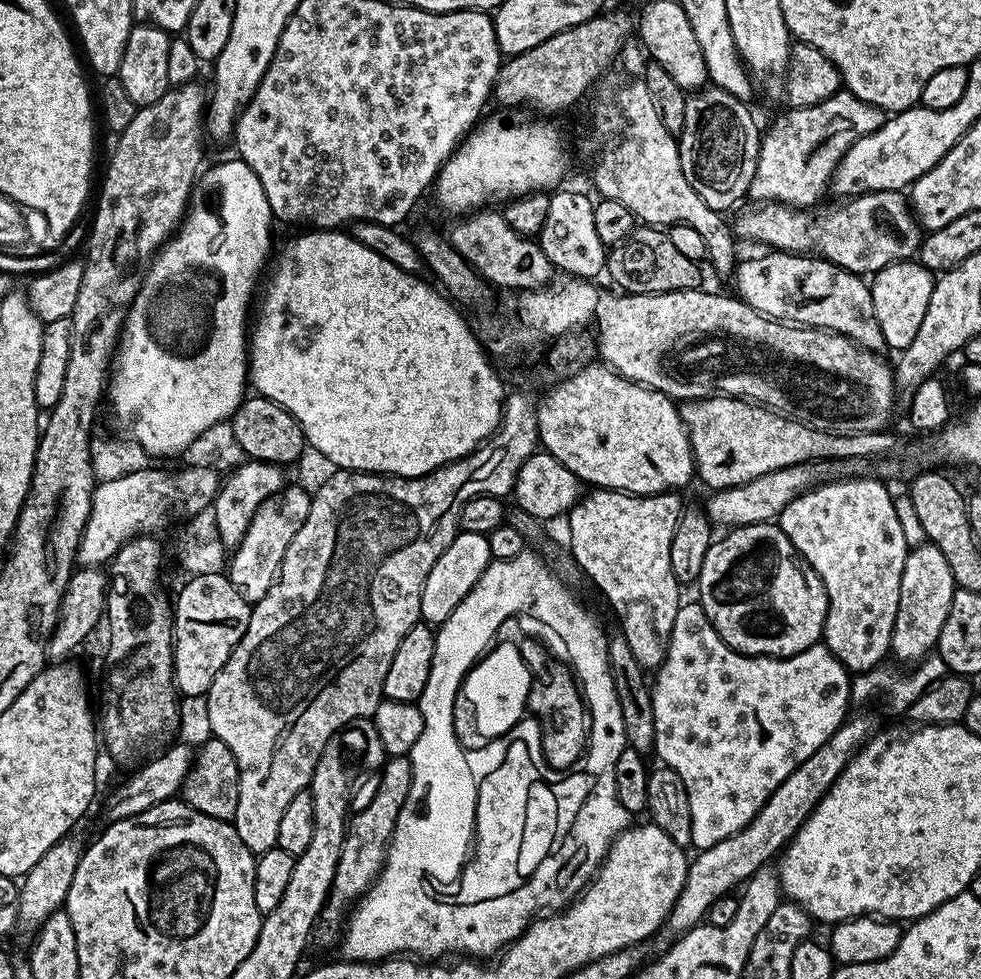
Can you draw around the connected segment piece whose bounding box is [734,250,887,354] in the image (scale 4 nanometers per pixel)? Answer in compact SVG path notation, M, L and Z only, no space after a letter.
M770 250L764 256L739 261L735 280L739 299L769 319L836 332L877 354L887 349L874 313L872 289L857 273L808 254Z

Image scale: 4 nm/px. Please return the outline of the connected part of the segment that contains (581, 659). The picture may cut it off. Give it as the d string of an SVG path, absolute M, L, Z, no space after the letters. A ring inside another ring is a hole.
M525 550L522 554L518 554L509 560L492 560L482 574L482 578L478 578L474 590L470 590L470 594L466 594L466 598L462 598L462 602L458 602L454 614L450 614L450 618L446 618L446 622L439 625L436 632L436 645L434 646L434 662L430 666L430 678L426 682L426 690L420 695L418 701L424 719L424 729L422 730L422 738L418 738L418 742L414 742L410 753L412 762L410 794L402 806L402 814L398 814L398 822L394 826L392 841L388 844L388 855L378 879L368 887L367 892L356 901L354 907L347 913L346 929L348 928L348 933L345 936L343 933L338 944L338 948L344 951L341 952L343 959L379 962L395 957L397 954L411 954L416 958L448 958L453 954L463 954L468 958L495 957L497 953L507 948L512 941L517 940L528 929L528 925L532 923L533 919L539 917L545 910L567 908L588 887L589 880L596 875L597 868L604 861L604 856L610 850L610 846L614 843L616 837L625 828L629 827L630 814L618 802L618 794L614 786L614 766L618 762L618 754L622 754L622 750L626 746L626 741L618 694L615 693L615 684L612 681L611 670L608 665L609 637L606 635L606 631L604 632L603 626L576 601L575 594L567 586L569 585L535 551Z

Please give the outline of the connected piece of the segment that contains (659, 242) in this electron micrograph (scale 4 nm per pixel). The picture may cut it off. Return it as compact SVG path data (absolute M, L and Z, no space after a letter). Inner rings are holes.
M656 226L641 227L635 233L634 239L625 240L619 247L609 247L606 252L606 276L617 280L624 287L621 289L624 290L631 289L628 287L636 280L637 286L640 287L637 289L644 294L685 292L691 288L699 289L701 287L700 267L701 265L697 261L686 258L670 243L667 231ZM636 256L640 259L640 269L637 272Z

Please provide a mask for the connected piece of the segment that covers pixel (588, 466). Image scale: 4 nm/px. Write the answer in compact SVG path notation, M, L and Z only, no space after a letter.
M593 362L578 374L551 385L536 406L540 444L566 470L570 470L585 485L612 488L616 492L631 492L634 496L657 496L659 492L676 492L694 480L692 447L688 431L680 417L679 407L666 394L636 384L619 376L600 362Z

